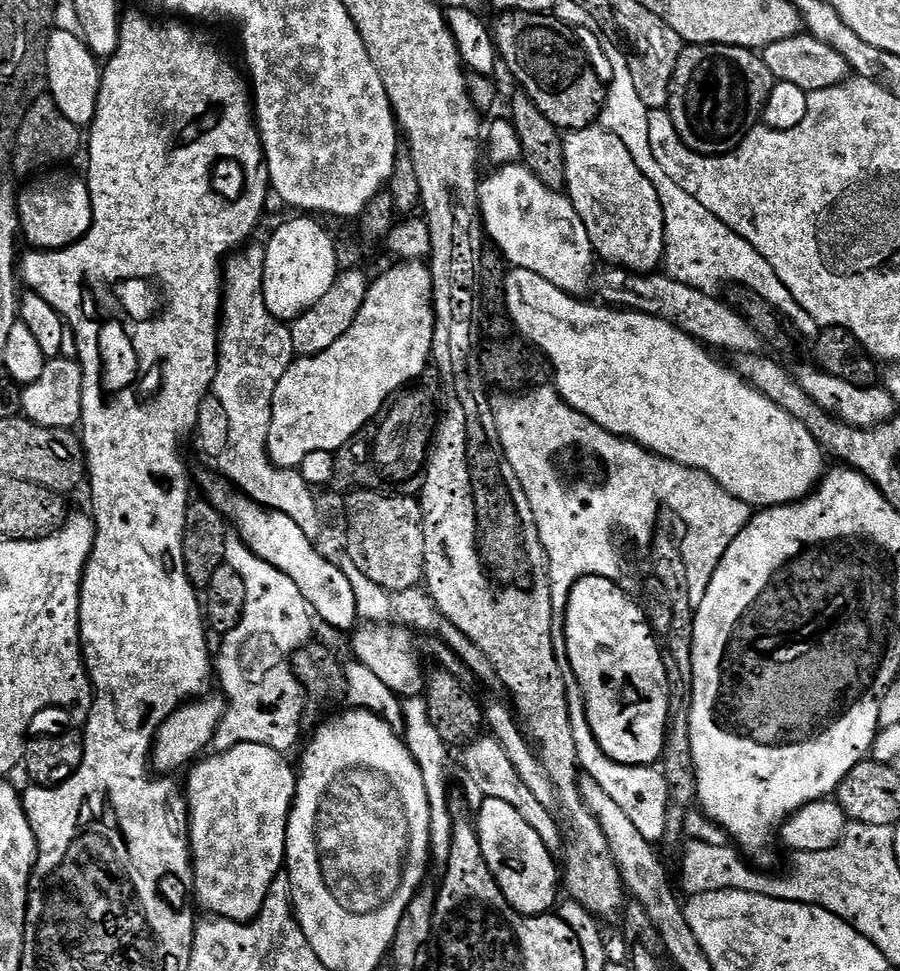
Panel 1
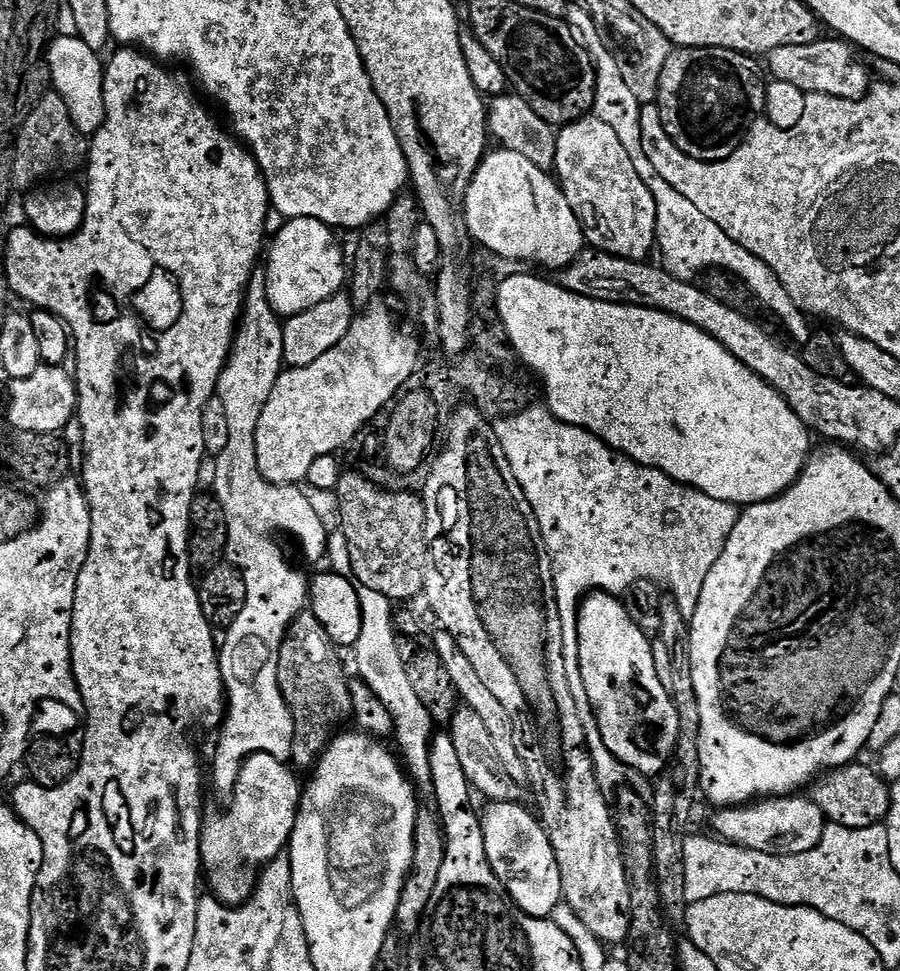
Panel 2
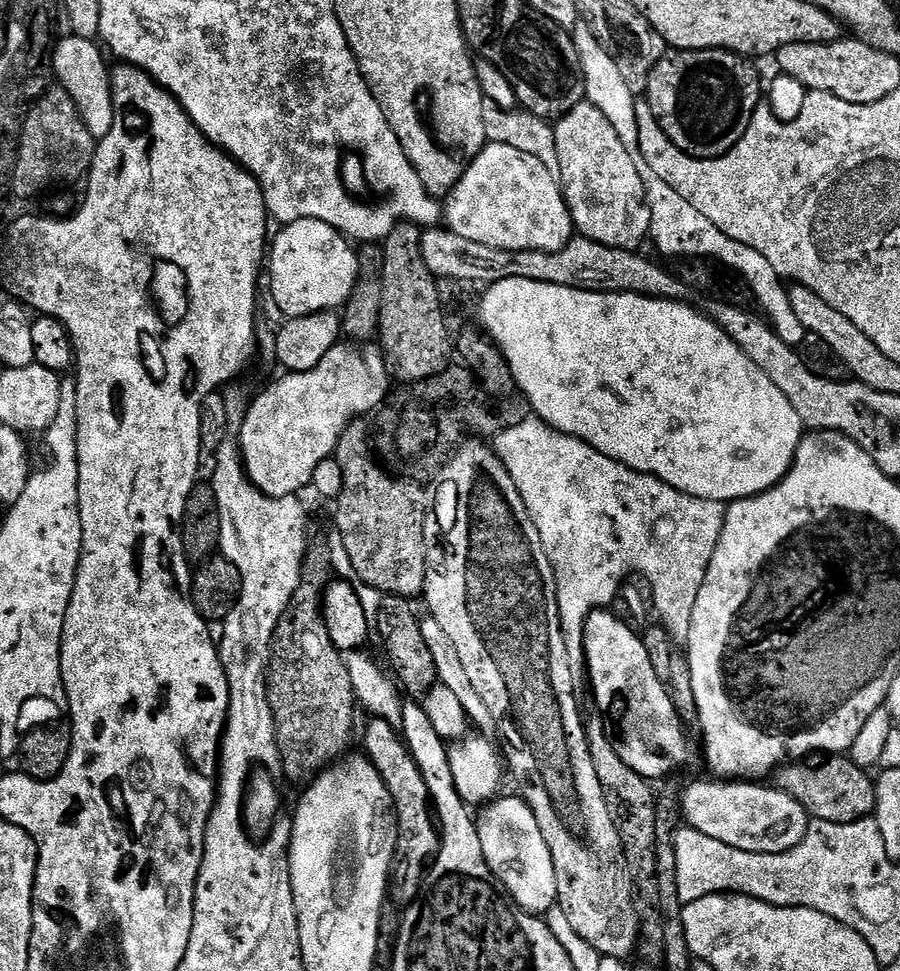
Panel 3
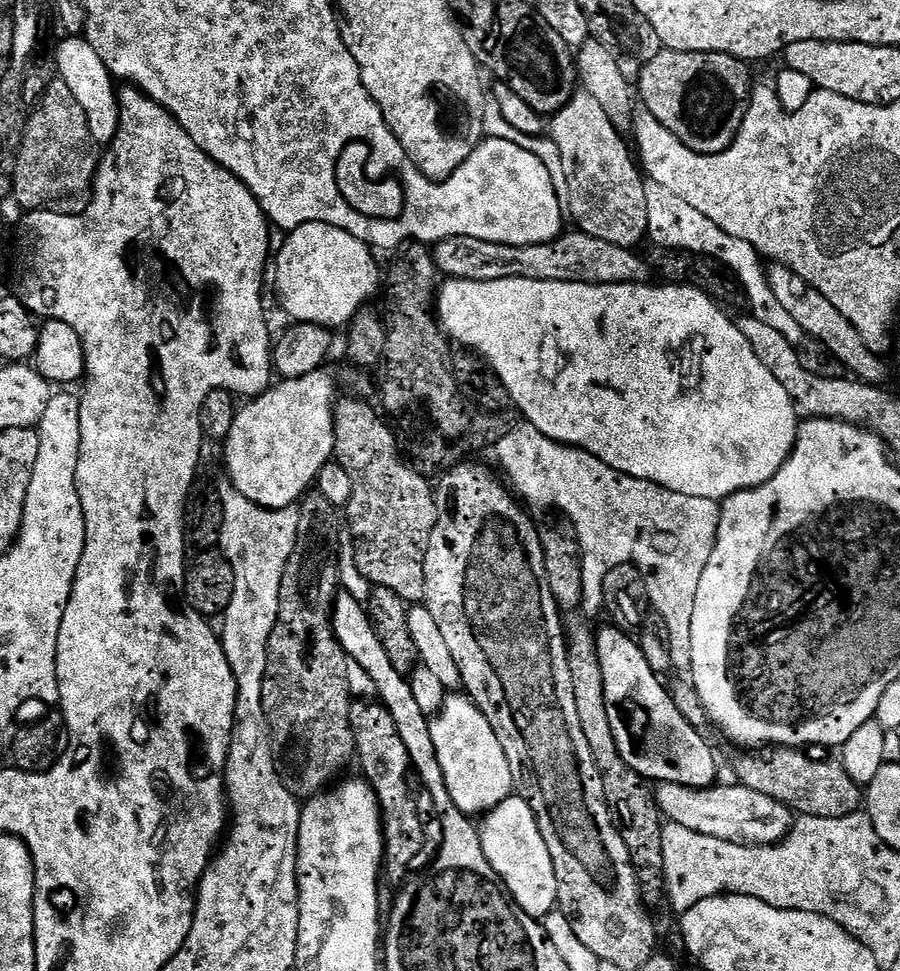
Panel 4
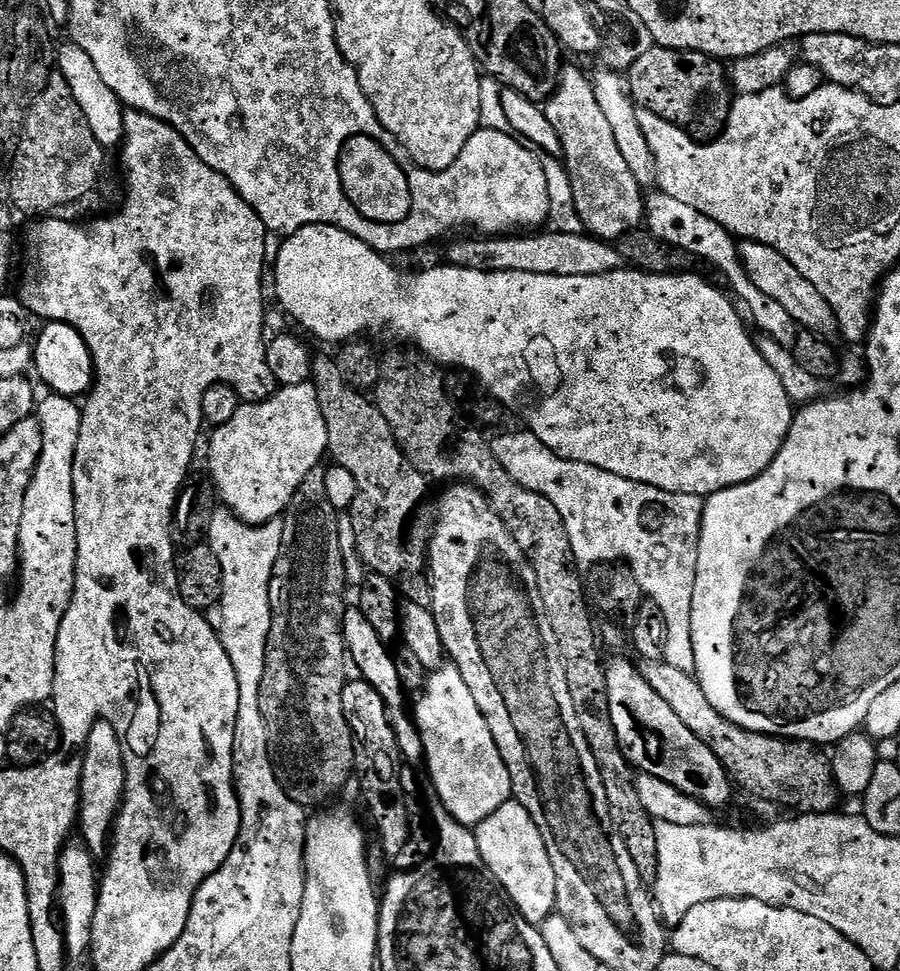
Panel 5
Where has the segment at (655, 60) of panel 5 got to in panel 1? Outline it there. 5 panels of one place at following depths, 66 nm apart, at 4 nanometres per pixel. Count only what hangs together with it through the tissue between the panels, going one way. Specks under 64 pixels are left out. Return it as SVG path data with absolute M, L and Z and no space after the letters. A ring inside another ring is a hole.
M689 44L681 47L680 57L668 91L668 117L681 142L699 156L725 156L735 150L764 115L774 81L763 55L750 48L735 48L725 44Z

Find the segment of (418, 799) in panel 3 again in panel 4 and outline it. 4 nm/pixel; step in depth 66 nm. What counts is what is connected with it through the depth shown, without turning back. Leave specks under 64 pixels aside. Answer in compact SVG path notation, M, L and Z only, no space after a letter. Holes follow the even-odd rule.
M356 702L352 705L352 729L356 739L355 759L360 760L360 768L363 779L374 790L374 794L380 803L380 811L384 821L384 864L386 865L386 876L396 883L403 885L409 879L408 867L420 856L424 848L424 820L420 817L420 808L412 797L412 784L408 781L410 776L410 761L406 742L402 742L402 734L398 734L398 726L394 726L394 718L387 708L380 702Z

